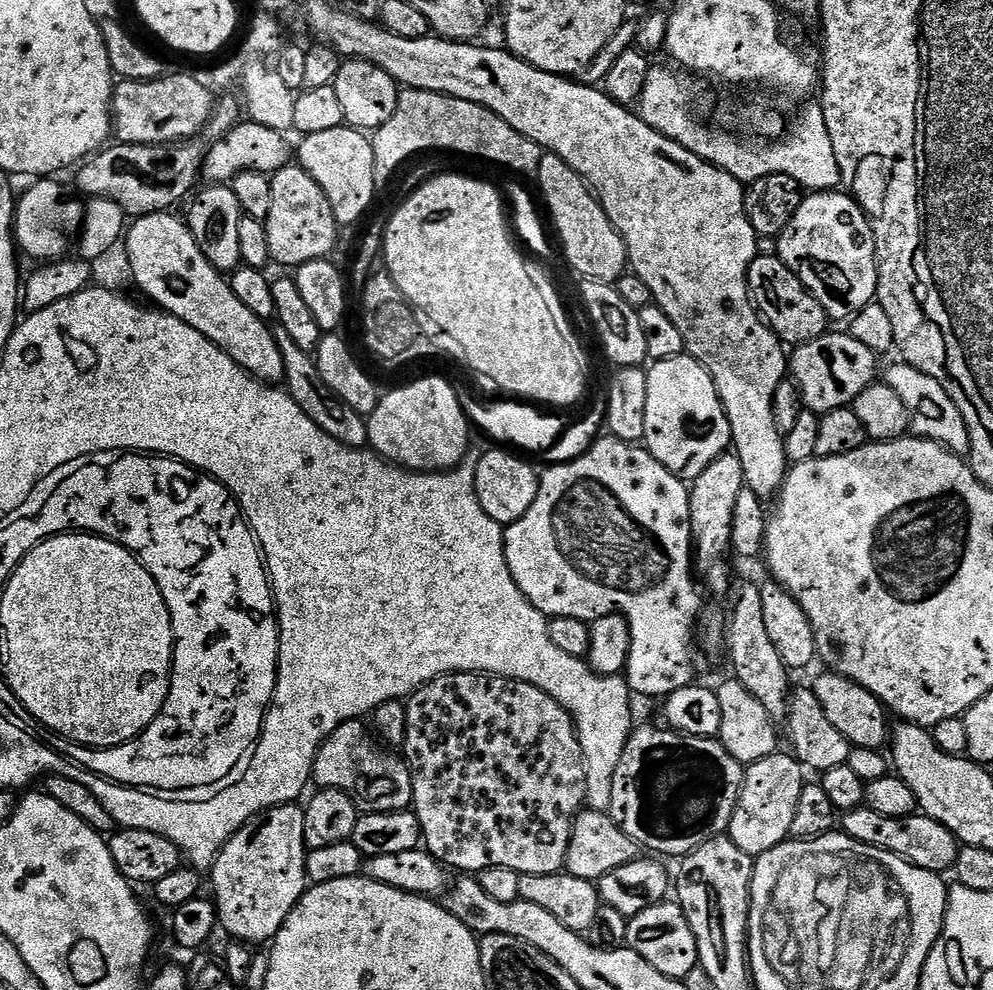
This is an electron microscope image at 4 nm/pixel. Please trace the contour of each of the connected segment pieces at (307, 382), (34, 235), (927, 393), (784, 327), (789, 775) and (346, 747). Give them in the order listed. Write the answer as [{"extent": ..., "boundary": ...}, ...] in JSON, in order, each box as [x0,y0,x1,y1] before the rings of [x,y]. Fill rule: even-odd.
[{"extent":[272,326,369,449],"boundary":[[[276,326],[272,328],[272,333],[278,342],[278,350],[282,350],[283,387],[288,395],[294,398],[294,402],[302,406],[306,418],[310,418],[323,432],[330,434],[330,438],[342,442],[342,446],[367,449],[369,447],[367,419],[350,410],[350,406],[346,406],[346,402],[342,402],[342,398],[338,398],[338,394],[334,394],[334,390],[326,386],[326,382],[322,382],[322,374],[316,365],[315,355],[299,349],[290,338],[290,334],[286,334],[286,330]]]},{"extent":[14,178,82,262],"boundary":[[[40,178],[28,193],[21,195],[16,210],[14,235],[16,243],[36,259],[36,262],[55,262],[69,255],[68,247],[73,247],[74,233],[82,216],[79,204],[56,178]]]},{"extent":[882,362,972,458],"boundary":[[[897,362],[889,366],[885,376],[883,373],[882,380],[895,390],[898,398],[902,398],[902,402],[906,402],[908,426],[913,437],[932,440],[948,449],[949,452],[955,452],[961,458],[969,455],[972,443],[968,437],[966,422],[958,406],[954,406],[950,394],[946,394],[946,390],[942,390],[942,386],[938,386],[938,382],[930,378],[930,374],[922,374],[922,370],[914,366]]]},{"extent":[748,255,830,345],"boundary":[[[757,255],[748,271],[750,299],[769,328],[785,345],[805,344],[825,335],[830,328],[830,317],[826,310],[806,290],[806,286],[780,261],[779,255]],[[829,324],[829,325],[828,325]]]},{"extent":[726,754,806,858],"boundary":[[[791,754],[767,756],[747,765],[740,797],[726,833],[734,846],[738,846],[738,850],[755,858],[766,854],[766,850],[774,850],[774,846],[783,844],[791,837],[790,826],[794,823],[794,809],[798,806],[798,798],[806,783],[804,775],[805,769]]]},{"extent":[312,719,410,813],"boundary":[[[361,719],[351,720],[338,726],[334,734],[325,738],[314,758],[312,780],[318,782],[320,788],[345,792],[361,813],[405,811],[410,804],[410,773],[407,763],[399,755],[396,757],[383,752],[384,748],[377,743],[366,726],[364,729],[363,724]]]}]

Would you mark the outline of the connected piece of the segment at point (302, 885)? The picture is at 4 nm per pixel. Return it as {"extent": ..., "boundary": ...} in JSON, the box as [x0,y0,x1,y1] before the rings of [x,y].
{"extent":[212,803,310,946],"boundary":[[[299,803],[279,804],[260,812],[247,820],[237,832],[222,846],[218,858],[212,864],[212,888],[216,891],[214,903],[221,929],[232,935],[231,939],[249,946],[264,946],[276,939],[278,930],[294,910],[294,906],[303,898],[310,881],[306,870],[308,852],[304,842],[306,818]]]}

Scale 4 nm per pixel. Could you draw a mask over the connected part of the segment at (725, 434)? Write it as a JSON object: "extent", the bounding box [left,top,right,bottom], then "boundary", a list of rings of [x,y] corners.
{"extent":[643,354,732,482],"boundary":[[[687,354],[657,360],[647,369],[646,430],[643,447],[666,470],[691,482],[710,466],[710,462],[725,455],[732,448],[730,422],[718,398],[718,390],[710,374]]]}

